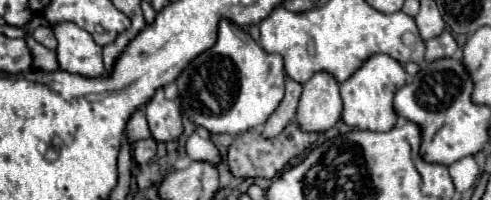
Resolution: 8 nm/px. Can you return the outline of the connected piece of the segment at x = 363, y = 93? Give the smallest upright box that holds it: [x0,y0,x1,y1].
[340,53,406,131]

